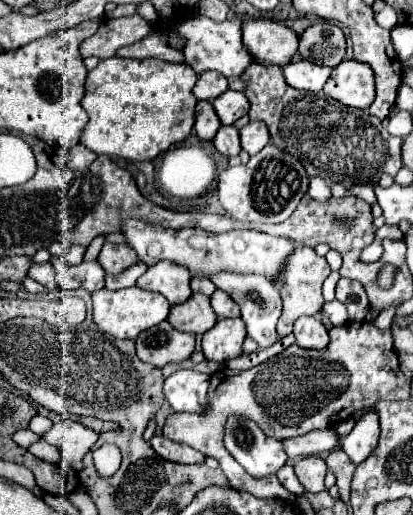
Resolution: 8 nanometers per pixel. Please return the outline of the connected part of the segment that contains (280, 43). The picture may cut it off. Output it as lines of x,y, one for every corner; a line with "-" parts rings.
257,18
243,22
243,44
255,62
285,66
299,48
299,36
275,20

